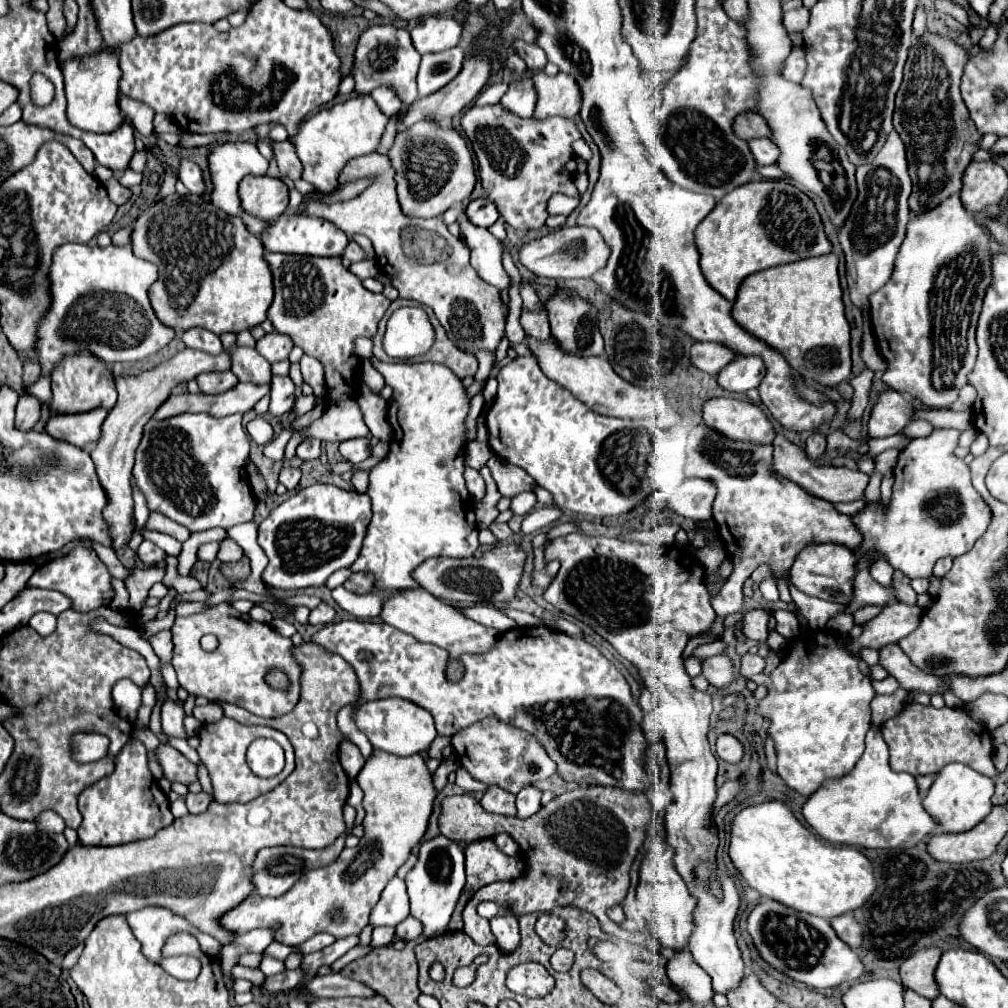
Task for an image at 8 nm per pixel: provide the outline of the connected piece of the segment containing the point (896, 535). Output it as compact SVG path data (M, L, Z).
M936 428L930 436L912 440L912 442L900 452L900 456L898 456L898 464L894 466L892 502L890 502L888 512L884 514L884 508L882 508L882 504L880 504L880 506L866 506L858 516L854 516L856 526L862 528L860 532L864 534L864 544L862 544L862 552L860 552L862 556L864 556L870 548L876 548L876 552L878 552L876 556L886 556L888 562L892 564L892 568L902 570L908 578L928 578L928 576L932 576L932 568L934 568L936 560L940 560L940 558L944 558L944 556L952 556L952 558L962 556L962 554L964 554L966 550L970 550L970 548L974 546L974 542L986 532L986 528L988 528L988 524L990 524L990 508L988 508L988 504L982 500L982 496L974 490L974 486L972 486L972 482L970 482L970 468L968 468L968 464L964 464L964 460L958 458L956 452L954 452L954 450L958 448L958 438L960 438L960 430L956 430L956 428Z

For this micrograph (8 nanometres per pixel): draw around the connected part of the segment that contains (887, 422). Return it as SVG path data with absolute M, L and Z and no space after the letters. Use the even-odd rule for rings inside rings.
M884 390L872 408L868 422L870 438L884 438L900 432L912 418L912 400L894 390Z

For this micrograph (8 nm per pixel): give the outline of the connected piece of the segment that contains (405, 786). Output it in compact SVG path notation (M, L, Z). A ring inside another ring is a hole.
M374 752L356 780L364 792L362 806L366 810L362 822L366 834L360 838L360 844L356 848L344 848L334 864L306 872L290 892L278 898L250 894L238 908L222 916L221 919L227 919L228 930L243 934L252 928L280 924L282 928L276 930L274 940L284 944L302 944L318 932L328 932L334 938L358 936L362 932L384 886L396 874L398 866L404 864L412 846L424 836L436 790L420 754L394 756ZM334 908L344 912L344 922L332 922L328 918L328 912Z

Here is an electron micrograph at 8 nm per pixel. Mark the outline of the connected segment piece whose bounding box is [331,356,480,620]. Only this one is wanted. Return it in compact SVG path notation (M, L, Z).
M374 356L370 358L370 362L392 388L392 398L388 400L388 422L394 428L390 452L378 466L370 470L368 496L372 500L374 516L370 520L360 556L352 564L352 572L370 572L374 576L374 590L364 596L348 592L343 586L331 591L336 604L358 620L378 618L392 590L418 588L420 584L416 584L412 572L422 564L422 560L436 556L468 558L474 556L480 546L474 518L474 502L464 484L464 442L460 434L464 432L464 418L470 408L470 398L466 396L462 382L448 366L436 362L380 362Z

